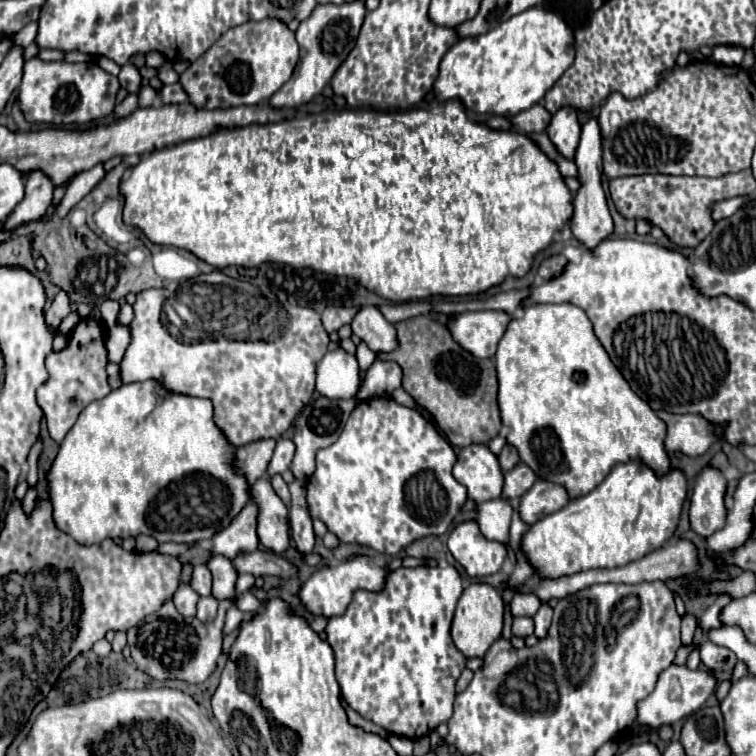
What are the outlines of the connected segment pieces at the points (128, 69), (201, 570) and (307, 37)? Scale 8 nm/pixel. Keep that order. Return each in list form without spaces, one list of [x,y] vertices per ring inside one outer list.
[[[125,64],[119,72],[121,88],[125,88],[129,94],[137,94],[141,88],[141,74],[133,64]]]
[[[205,564],[193,568],[193,578],[191,578],[191,588],[199,596],[211,596],[211,572]]]
[[[365,2],[315,6],[315,10],[311,12],[311,18],[303,20],[295,32],[299,48],[301,48],[301,60],[297,62],[293,76],[271,96],[269,104],[273,108],[283,108],[283,106],[297,108],[313,100],[317,94],[321,94],[321,90],[331,82],[333,72],[343,64],[343,60],[353,50],[365,12],[367,12]]]

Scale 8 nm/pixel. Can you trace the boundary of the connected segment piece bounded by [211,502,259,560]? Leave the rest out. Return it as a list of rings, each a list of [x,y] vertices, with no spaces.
[[[249,502],[239,512],[239,518],[235,518],[235,522],[231,522],[231,526],[227,526],[227,530],[219,530],[219,534],[215,534],[215,538],[211,538],[213,552],[233,560],[241,552],[257,550],[259,538],[257,538],[255,528],[257,528],[257,506],[253,502]]]

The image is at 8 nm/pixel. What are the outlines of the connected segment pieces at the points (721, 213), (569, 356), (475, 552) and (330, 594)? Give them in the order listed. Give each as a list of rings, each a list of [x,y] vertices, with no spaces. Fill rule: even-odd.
[[[737,196],[737,198],[729,198],[729,200],[721,200],[713,206],[713,220],[721,220],[721,218],[729,218],[731,214],[735,214],[743,204],[751,202],[751,196]]]
[[[569,302],[527,306],[521,318],[509,322],[499,342],[495,364],[501,420],[509,430],[507,440],[539,480],[561,484],[569,498],[579,498],[601,484],[617,462],[641,460],[659,476],[669,472],[671,458],[665,450],[667,424],[627,386],[627,380],[595,338],[593,324],[579,306]]]
[[[477,522],[459,524],[449,536],[449,550],[471,578],[481,578],[501,570],[507,556],[505,546],[481,536]]]
[[[355,556],[351,560],[345,560],[341,564],[335,564],[335,566],[323,566],[319,568],[303,586],[301,590],[297,592],[301,604],[313,614],[313,616],[325,616],[325,618],[331,618],[331,616],[341,616],[351,598],[353,598],[353,592],[355,590],[381,590],[383,584],[385,584],[385,578],[387,578],[387,570],[381,568],[381,566],[371,566],[369,560],[365,556]]]

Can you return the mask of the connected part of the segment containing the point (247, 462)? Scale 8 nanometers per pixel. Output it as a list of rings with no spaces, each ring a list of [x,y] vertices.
[[[269,438],[269,440],[245,444],[237,450],[235,462],[239,462],[239,470],[247,474],[247,482],[253,484],[257,478],[261,478],[267,472],[267,464],[273,456],[273,448],[275,448],[275,440]]]

